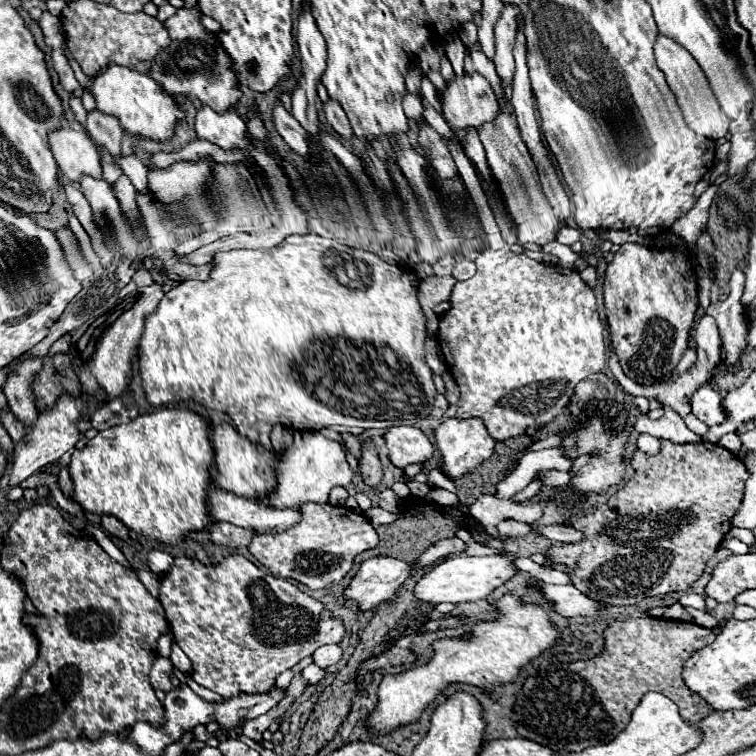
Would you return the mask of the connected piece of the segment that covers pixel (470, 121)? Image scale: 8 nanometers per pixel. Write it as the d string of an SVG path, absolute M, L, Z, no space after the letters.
M483 75L455 77L453 81L447 83L447 89L441 93L441 115L451 127L453 141L457 141L459 145L465 143L467 129L479 131L485 121L491 121L491 117L495 117L495 113L499 113L499 105L489 81Z

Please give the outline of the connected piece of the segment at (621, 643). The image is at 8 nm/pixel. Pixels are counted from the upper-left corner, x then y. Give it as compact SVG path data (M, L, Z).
M657 617L611 621L611 623L607 623L607 627L603 631L603 647L605 649L601 655L595 655L595 657L583 659L583 661L571 661L571 663L555 661L555 657L553 659L549 659L549 657L537 659L537 663L533 663L529 667L533 671L531 671L531 675L525 677L525 681L517 693L517 699L515 699L515 717L517 717L515 721L519 723L517 733L525 739L531 739L535 743L549 747L557 755L559 753L561 755L579 753L587 747L613 741L629 725L633 709L639 705L643 695L649 691L657 691L657 693L669 697L679 707L679 713L685 719L685 723L689 723L689 725L699 723L701 719L705 719L711 713L711 707L701 697L695 697L695 693L691 693L683 685L681 667L693 649L711 643L721 633L723 625L725 625L725 621L707 629L707 627L701 627L691 621L657 619Z

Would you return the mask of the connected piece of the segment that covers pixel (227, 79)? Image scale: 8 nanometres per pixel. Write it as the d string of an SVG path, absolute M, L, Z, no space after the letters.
M179 9L163 23L163 27L169 31L171 45L157 53L151 63L149 77L167 95L185 95L189 99L199 99L217 113L227 111L241 97L241 91L237 89L235 73L231 73L231 61L227 61L227 53L223 53L223 47L219 41L215 41L215 35L199 25L199 9Z

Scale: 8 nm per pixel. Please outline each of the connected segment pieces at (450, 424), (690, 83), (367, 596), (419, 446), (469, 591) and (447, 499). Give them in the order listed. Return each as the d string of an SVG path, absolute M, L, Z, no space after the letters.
M469 417L469 419L445 419L437 429L435 429L435 439L437 447L443 457L443 469L449 479L457 479L469 469L475 469L481 465L485 459L489 459L495 451L495 439L489 435L485 423L481 417Z
M659 35L657 41L655 41L655 59L657 59L657 67L665 73L667 83L677 97L677 103L683 111L683 117L685 117L687 125L697 135L703 135L703 137L713 139L713 141L725 137L727 131L729 131L731 119L719 107L719 101L715 99L715 95L709 87L709 81L707 81L703 69L699 67L699 63L693 59L693 55L685 47L681 47L679 43L675 43L673 39Z
M391 555L365 559L351 583L343 591L343 599L353 599L359 611L375 611L397 599L399 587L409 577L409 565Z
M391 427L383 439L391 463L399 469L405 469L411 463L425 463L433 457L431 441L417 427Z
M503 551L501 555L483 555L483 557L467 557L467 555L453 555L451 559L437 565L431 573L427 573L415 587L415 595L423 601L429 601L433 605L449 601L449 603L463 603L463 601L479 601L489 597L497 587L507 583L515 577L517 565L515 559L519 559L511 551Z
M431 489L431 491L427 493L427 499L429 499L429 501L435 501L435 503L439 503L439 505L443 505L443 507L451 507L451 505L457 505L457 503L459 503L457 495L455 495L455 493L449 493L449 491L445 491L445 489Z

